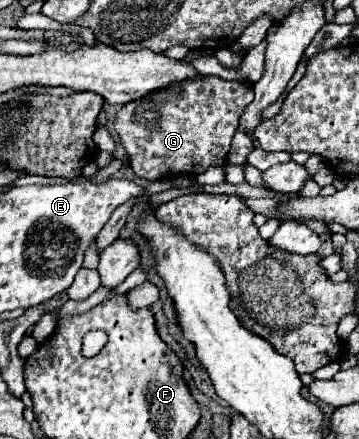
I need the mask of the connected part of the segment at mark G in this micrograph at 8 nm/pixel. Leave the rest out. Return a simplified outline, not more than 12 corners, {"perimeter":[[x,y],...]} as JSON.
{"perimeter":[[179,80],[125,104],[137,176],[227,162],[247,82]]}

